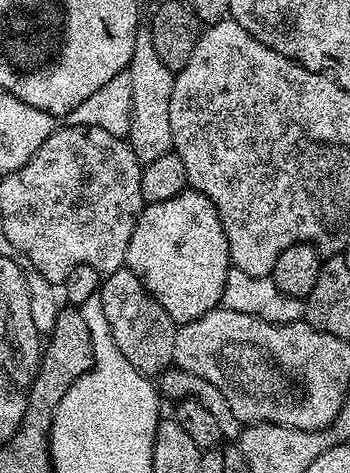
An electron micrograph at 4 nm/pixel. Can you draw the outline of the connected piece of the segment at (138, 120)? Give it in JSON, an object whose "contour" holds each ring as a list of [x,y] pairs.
{"contour":[[[148,27],[139,30],[132,62],[128,64],[127,73],[132,80],[132,126],[136,128],[136,145],[133,151],[142,163],[158,159],[172,149],[172,132],[170,131],[170,95],[168,79],[174,75],[166,69],[156,69],[158,53],[151,43],[151,31]]]}

